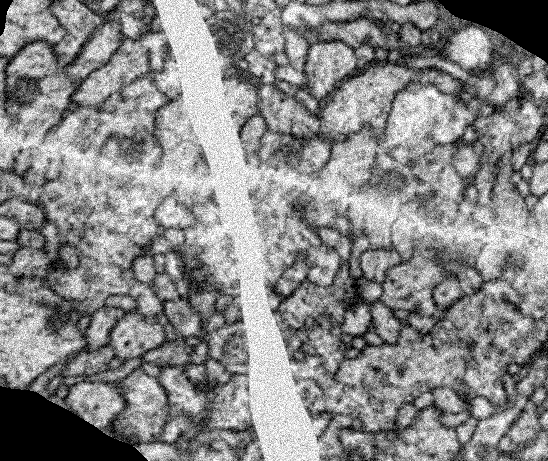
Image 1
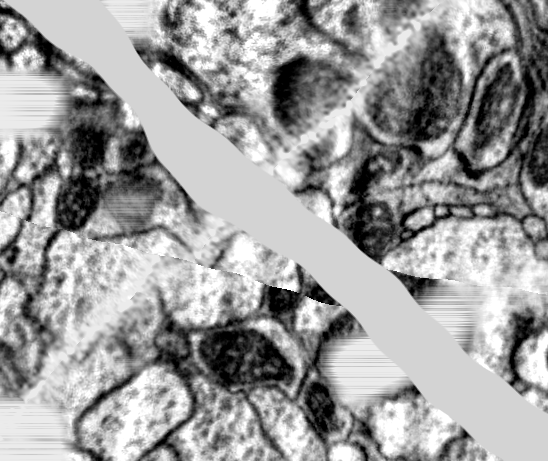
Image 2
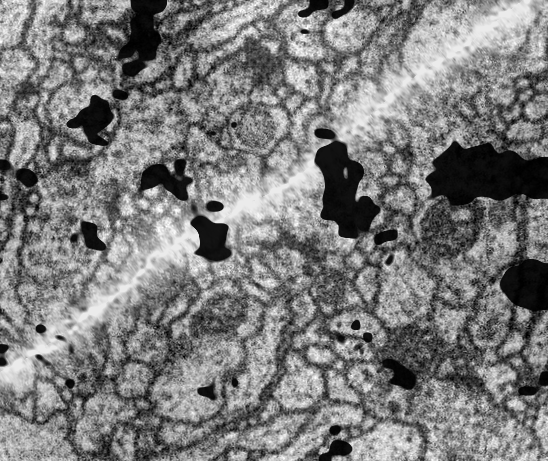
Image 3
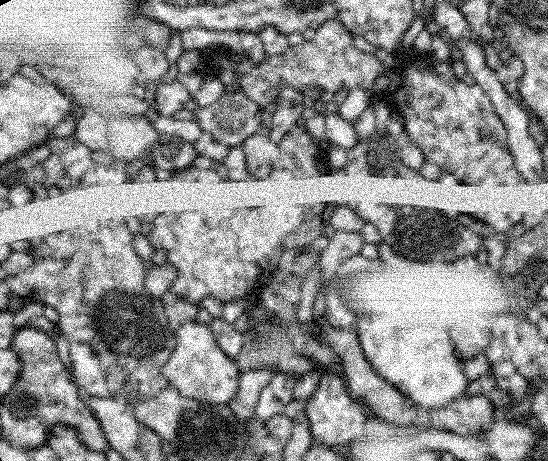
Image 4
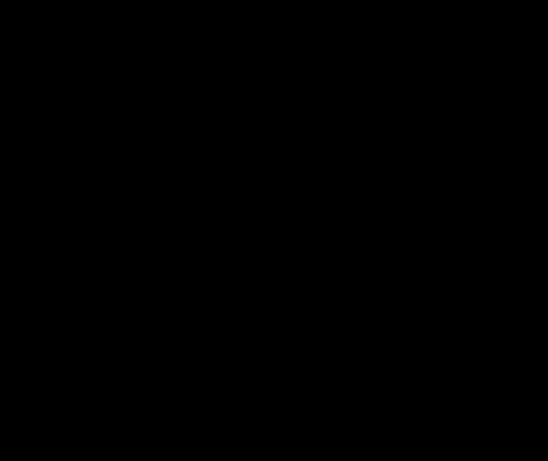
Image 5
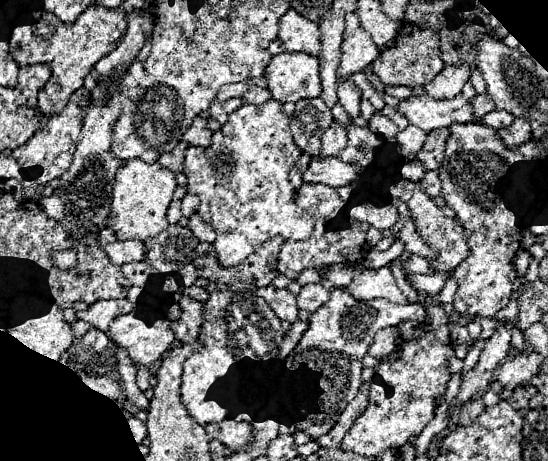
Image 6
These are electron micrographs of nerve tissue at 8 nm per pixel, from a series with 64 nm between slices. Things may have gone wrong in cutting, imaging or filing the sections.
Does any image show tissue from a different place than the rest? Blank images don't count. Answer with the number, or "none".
2

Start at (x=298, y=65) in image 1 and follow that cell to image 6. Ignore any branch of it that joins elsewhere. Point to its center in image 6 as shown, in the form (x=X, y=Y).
(x=99, y=313)

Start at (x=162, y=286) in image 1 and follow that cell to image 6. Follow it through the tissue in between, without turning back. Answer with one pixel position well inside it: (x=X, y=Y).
(x=256, y=95)

